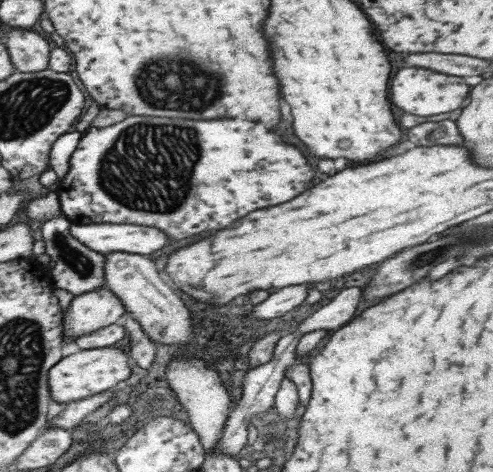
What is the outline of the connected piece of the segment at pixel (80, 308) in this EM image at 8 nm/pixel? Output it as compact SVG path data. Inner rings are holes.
M107 286L95 292L77 296L71 300L71 304L63 314L63 320L61 320L63 336L67 336L69 344L73 344L81 336L87 336L115 322L121 322L123 314L125 314L125 308Z

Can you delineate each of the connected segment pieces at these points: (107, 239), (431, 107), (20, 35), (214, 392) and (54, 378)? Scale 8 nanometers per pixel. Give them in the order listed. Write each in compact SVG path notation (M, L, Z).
M69 224L75 240L89 250L107 256L109 252L151 254L167 244L167 238L155 228L141 228L133 224Z
M401 68L391 80L389 92L391 92L391 102L403 112L409 112L415 116L435 116L435 114L451 112L459 108L463 98L467 98L467 92L471 90L463 82L463 78L453 78L453 76L445 76L445 74L437 74L421 68Z
M9 30L3 38L15 72L43 72L49 66L49 44L33 30Z
M177 358L171 362L171 366L167 368L167 382L173 388L173 392L177 394L181 406L185 406L187 416L191 420L191 428L197 432L205 452L213 450L213 446L217 444L217 440L221 438L221 430L225 430L225 422L227 422L227 392L221 386L215 370L207 368L203 360L199 358Z
M93 348L93 350L81 350L77 354L69 354L61 358L53 368L47 372L47 388L49 388L49 402L67 406L69 402L83 400L87 396L95 396L99 392L107 392L111 388L117 388L119 382L123 382L129 376L127 358L117 348Z

